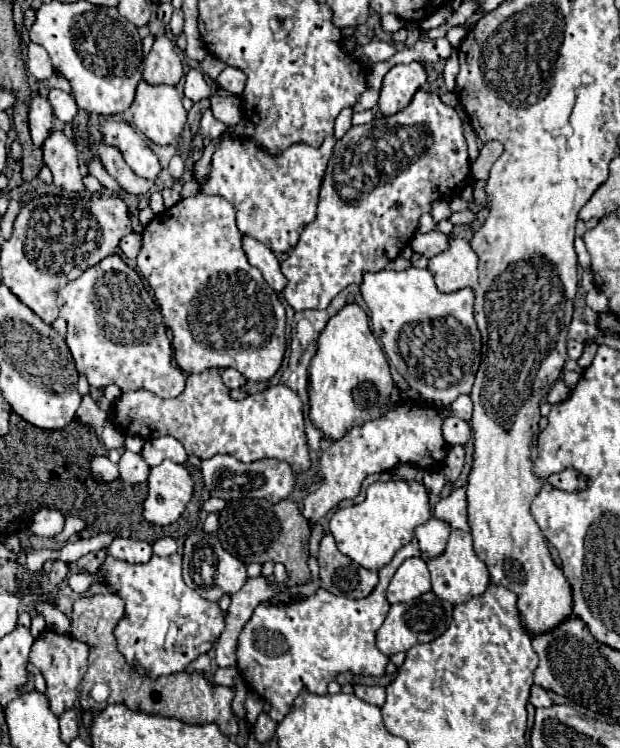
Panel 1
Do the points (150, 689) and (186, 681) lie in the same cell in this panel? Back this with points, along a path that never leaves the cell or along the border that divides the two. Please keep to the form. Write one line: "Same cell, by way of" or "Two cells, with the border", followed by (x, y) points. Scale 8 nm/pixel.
Same cell, by way of (168, 682)

